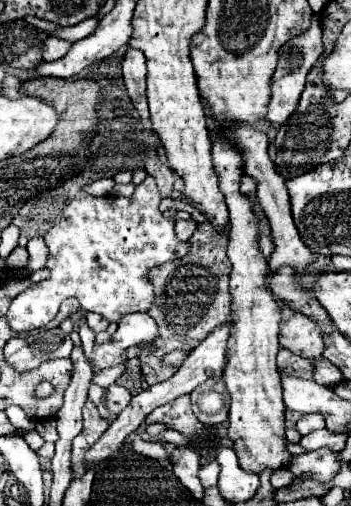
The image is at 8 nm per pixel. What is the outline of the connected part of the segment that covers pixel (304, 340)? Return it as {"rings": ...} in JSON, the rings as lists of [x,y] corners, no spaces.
{"rings":[[[296,313],[292,315],[282,331],[280,331],[280,345],[290,349],[292,353],[308,359],[320,359],[324,353],[324,335],[318,329],[318,321]]]}

